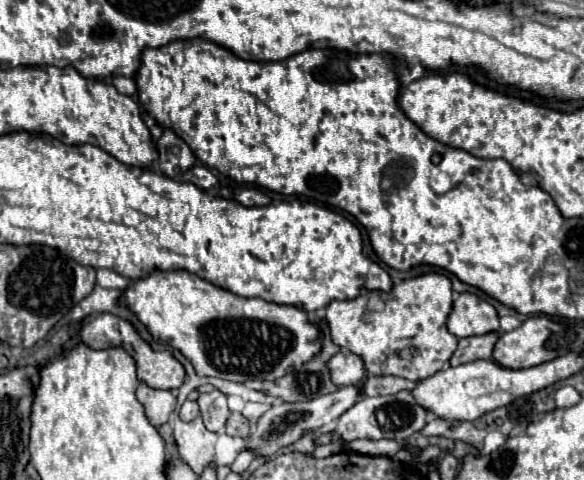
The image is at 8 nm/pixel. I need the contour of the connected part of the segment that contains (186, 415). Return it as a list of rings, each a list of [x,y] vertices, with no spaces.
[[[186,400],[186,402],[182,404],[182,408],[180,408],[180,418],[182,418],[184,422],[190,422],[190,420],[194,420],[194,418],[198,418],[198,416],[200,416],[198,402]]]

